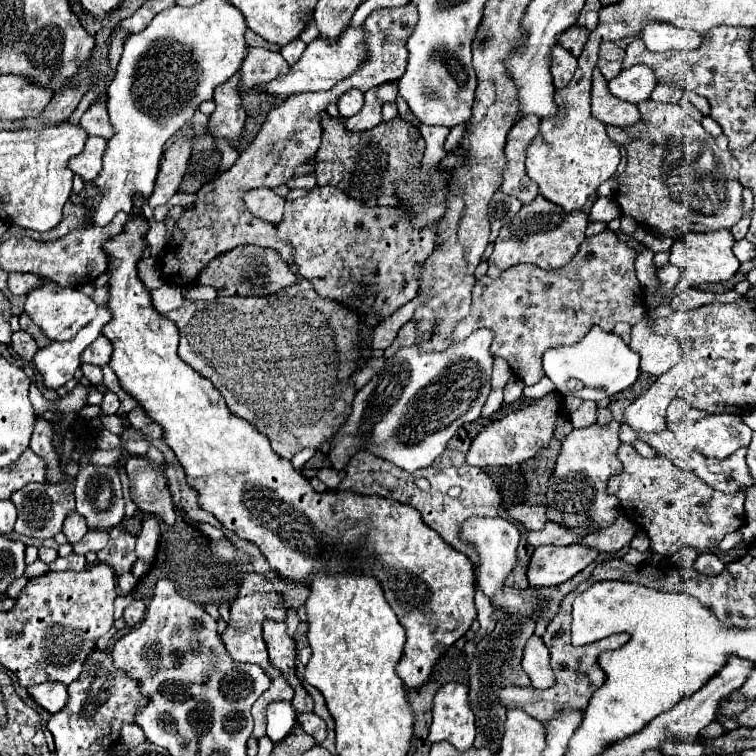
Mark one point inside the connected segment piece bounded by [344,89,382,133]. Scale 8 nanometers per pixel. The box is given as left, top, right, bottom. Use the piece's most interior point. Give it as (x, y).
(370, 116)

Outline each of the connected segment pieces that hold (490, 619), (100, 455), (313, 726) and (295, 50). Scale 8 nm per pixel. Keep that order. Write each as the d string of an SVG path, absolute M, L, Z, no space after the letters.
M480 589L476 591L476 609L478 609L478 623L480 623L480 633L476 637L480 639L480 637L488 635L488 631L492 631L492 627L496 627L492 601Z
M118 445L116 449L112 449L112 451L96 451L96 453L92 453L90 455L90 463L92 465L112 465L114 461L118 461L118 457L124 453L124 447L122 445Z
M316 713L298 715L298 721L300 721L302 729L316 739L316 743L322 743L322 741L326 739L326 723L324 723L324 719L320 719Z
M294 39L292 43L288 43L286 47L282 47L282 57L292 65L292 63L296 63L298 59L300 59L300 55L302 55L302 51L306 49L306 45L304 43L300 43L300 39Z

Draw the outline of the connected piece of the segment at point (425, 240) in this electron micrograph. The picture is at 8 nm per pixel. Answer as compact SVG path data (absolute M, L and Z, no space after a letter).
M316 185L308 195L286 201L284 219L276 229L282 241L292 243L298 273L314 285L320 297L334 299L348 309L360 307L360 311L376 311L382 317L390 317L418 295L424 261L436 247L434 229L424 227L424 231L416 231L416 227L408 227L408 219L400 219L396 207L366 207L338 187Z

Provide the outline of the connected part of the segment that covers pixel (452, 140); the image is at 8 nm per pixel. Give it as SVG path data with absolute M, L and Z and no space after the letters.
M466 123L464 125L456 125L456 127L452 127L450 129L450 135L448 135L448 139L446 139L446 143L444 143L444 149L450 153L460 141L462 141L462 137L464 137L464 131L466 131Z

